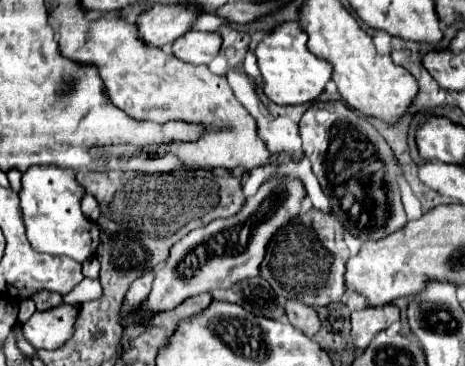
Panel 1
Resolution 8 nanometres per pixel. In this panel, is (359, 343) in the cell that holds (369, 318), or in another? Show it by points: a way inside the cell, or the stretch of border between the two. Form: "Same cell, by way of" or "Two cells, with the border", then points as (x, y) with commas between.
Same cell, by way of (363, 326)

